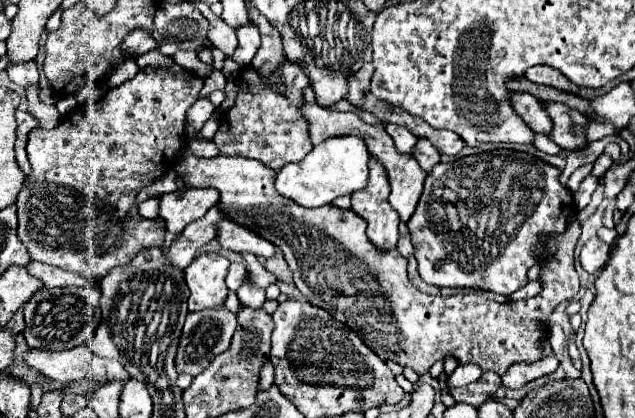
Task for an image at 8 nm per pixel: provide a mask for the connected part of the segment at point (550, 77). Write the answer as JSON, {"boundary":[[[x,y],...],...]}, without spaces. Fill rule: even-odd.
{"boundary":[[[531,67],[531,69],[527,69],[525,77],[531,79],[531,81],[537,81],[537,83],[541,83],[541,85],[547,83],[547,85],[551,85],[551,87],[557,87],[557,89],[563,89],[563,91],[571,91],[571,93],[581,95],[581,97],[587,95],[587,89],[577,87],[575,83],[571,83],[567,77],[563,77],[563,73],[559,73],[559,71],[553,69],[553,67]]]}

